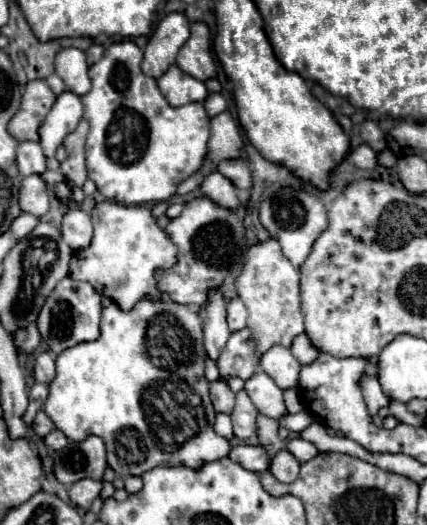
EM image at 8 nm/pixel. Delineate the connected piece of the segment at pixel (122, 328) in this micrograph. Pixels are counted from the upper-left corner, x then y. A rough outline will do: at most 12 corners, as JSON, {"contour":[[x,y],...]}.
{"contour":[[110,303],[44,413],[120,475],[226,457],[202,317]]}

